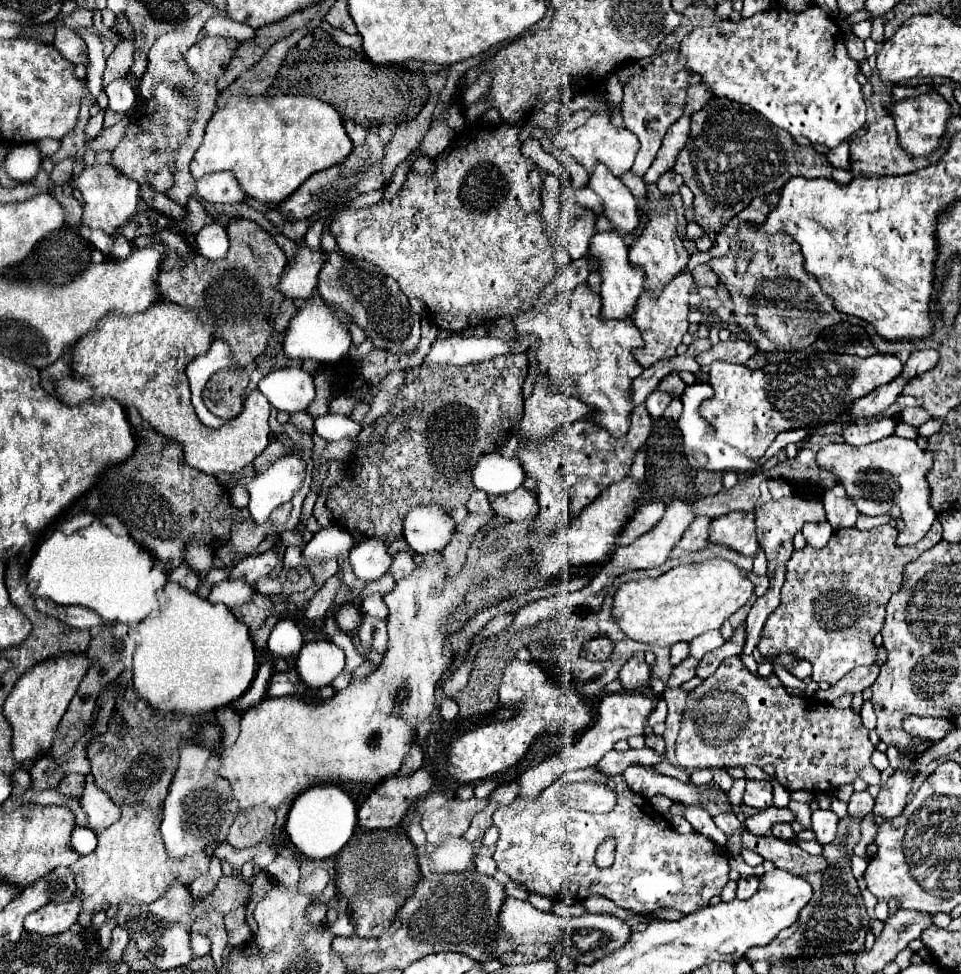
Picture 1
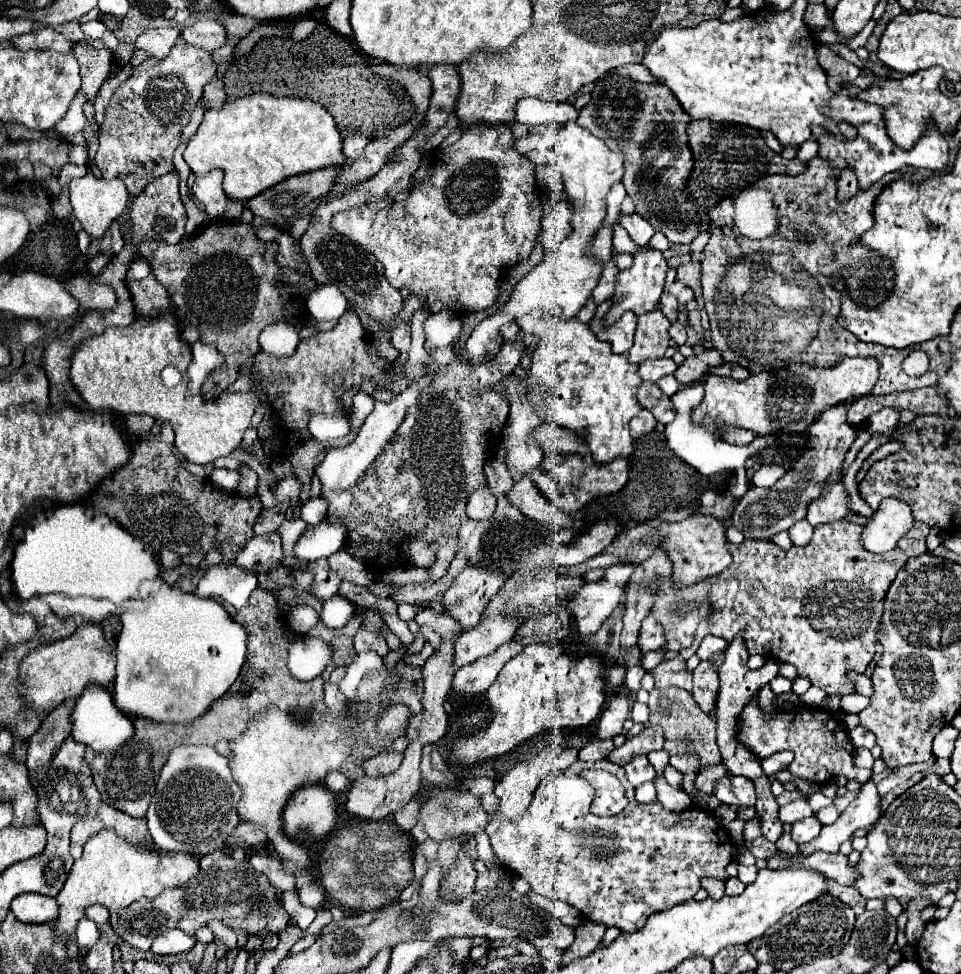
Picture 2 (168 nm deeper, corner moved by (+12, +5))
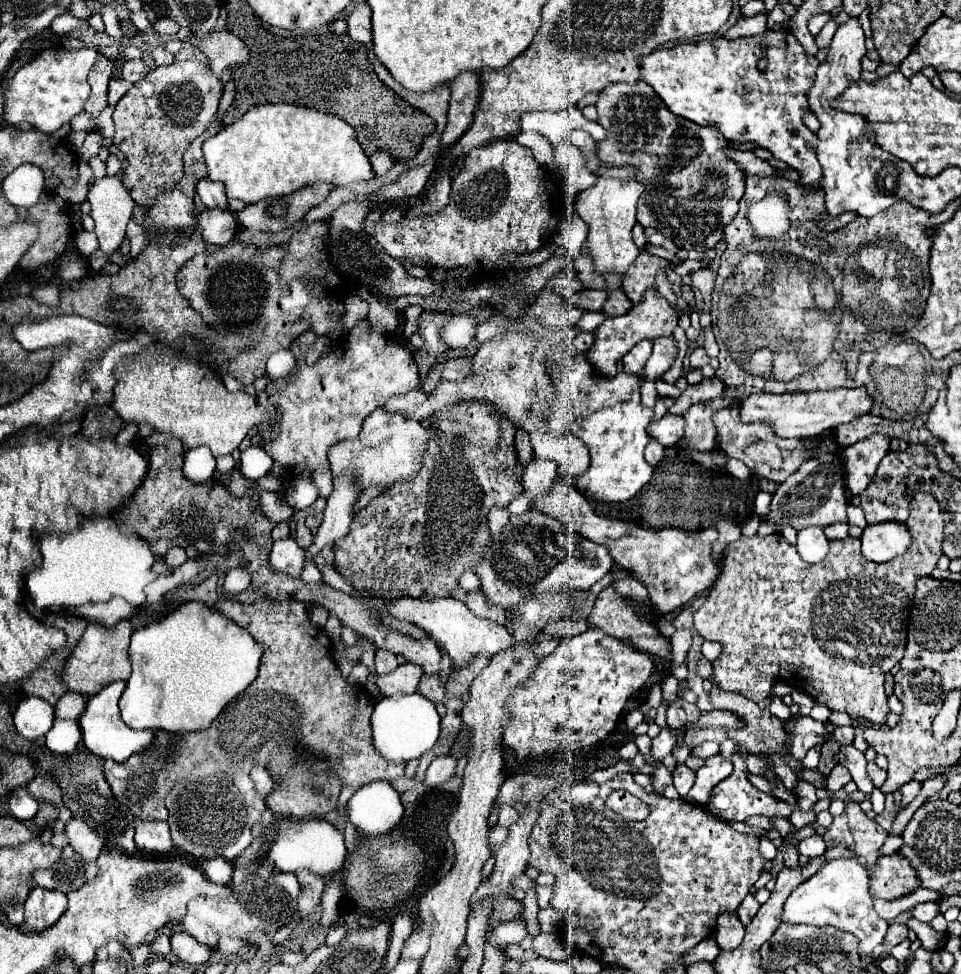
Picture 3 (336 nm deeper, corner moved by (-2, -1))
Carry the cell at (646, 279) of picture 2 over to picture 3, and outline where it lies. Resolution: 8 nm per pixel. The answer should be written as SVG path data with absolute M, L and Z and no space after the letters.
M648 289L644 295L644 301L640 305L634 305L630 309L630 313L620 315L620 317L608 317L602 325L596 327L594 331L594 343L592 347L586 351L586 359L592 363L594 371L602 377L614 377L616 375L616 367L618 361L626 355L626 351L630 351L636 343L640 341L654 341L658 337L670 337L674 333L678 325L678 317L676 311L668 305L668 301L656 291L656 289Z

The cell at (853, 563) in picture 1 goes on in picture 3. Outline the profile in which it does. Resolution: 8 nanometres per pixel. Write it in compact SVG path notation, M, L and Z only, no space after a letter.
M916 493L912 496L909 504L910 514L905 522L907 526L916 526L916 543L910 545L910 549L902 556L898 556L886 563L872 563L868 559L864 559L864 555L860 553L860 539L854 537L846 537L844 541L830 541L830 555L816 565L810 565L806 561L802 561L796 553L794 545L788 545L786 539L782 535L768 535L768 537L740 537L732 543L728 543L722 551L722 569L720 569L720 577L716 579L716 583L712 585L704 605L694 613L694 629L706 639L706 641L716 641L722 645L722 653L718 659L712 661L714 667L714 681L722 691L738 691L742 695L746 695L750 701L760 703L770 695L770 689L776 681L784 681L790 683L792 687L796 687L798 691L806 691L806 695L810 695L816 703L826 705L832 711L844 711L850 717L862 717L872 721L874 725L886 725L886 717L890 713L888 703L886 703L886 693L884 693L884 677L886 673L902 661L904 657L904 647L906 647L906 629L908 629L908 615L910 615L910 607L912 607L912 599L916 593L916 581L920 577L926 577L932 573L932 569L936 567L938 559L942 557L942 529L944 529L944 519L940 513L940 505L938 501L928 495L928 493Z

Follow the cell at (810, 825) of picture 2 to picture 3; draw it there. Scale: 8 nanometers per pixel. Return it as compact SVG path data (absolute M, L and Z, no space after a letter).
M820 835L806 837L798 845L798 853L806 855L806 857L818 857L818 855L822 855L822 851L826 851L826 843L824 843L824 839Z

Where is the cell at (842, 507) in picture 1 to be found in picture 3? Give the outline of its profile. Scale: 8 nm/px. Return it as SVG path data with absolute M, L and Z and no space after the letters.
M836 523L836 525L830 525L830 527L826 527L824 529L824 533L826 533L826 537L830 539L830 541L836 541L836 539L846 539L848 537L848 523Z

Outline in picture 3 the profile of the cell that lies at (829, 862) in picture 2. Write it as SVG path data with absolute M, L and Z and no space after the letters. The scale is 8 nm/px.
M900 853L880 857L874 873L870 875L870 889L878 899L894 901L916 891L918 887L920 879L916 869Z

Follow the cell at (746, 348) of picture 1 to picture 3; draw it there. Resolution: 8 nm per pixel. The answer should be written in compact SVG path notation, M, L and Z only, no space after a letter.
M714 377L712 379L702 379L698 385L686 387L678 395L676 403L668 409L668 413L672 413L672 415L684 415L690 405L716 399L716 397L722 395L722 391L724 391L724 383L720 379L714 379Z

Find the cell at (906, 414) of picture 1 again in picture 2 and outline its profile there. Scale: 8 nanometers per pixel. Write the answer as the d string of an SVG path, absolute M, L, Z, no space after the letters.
M884 407L882 411L874 413L868 419L868 431L870 433L890 433L898 425L898 419L900 419L900 409Z

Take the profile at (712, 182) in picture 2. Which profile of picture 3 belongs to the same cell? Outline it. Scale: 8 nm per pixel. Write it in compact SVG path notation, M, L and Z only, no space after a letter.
M728 145L728 155L732 157L732 159L736 159L736 163L740 163L742 165L742 169L744 169L744 173L746 175L762 175L762 177L768 177L768 175L774 175L774 167L770 167L766 161L762 161L762 159L758 159L752 151L736 151L736 149L732 149L730 145Z

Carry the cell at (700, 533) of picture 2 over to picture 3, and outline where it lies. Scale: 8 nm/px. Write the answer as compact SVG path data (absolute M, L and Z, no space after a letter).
M556 477L554 487L550 495L544 495L538 499L536 507L552 515L554 519L566 523L568 527L574 527L578 535L608 547L612 559L632 573L634 579L638 579L642 585L648 589L648 597L652 605L656 607L658 613L670 613L694 599L698 593L710 589L714 585L714 579L718 579L718 569L720 565L712 559L710 555L710 543L718 539L716 529L704 529L700 533L686 533L680 529L642 529L636 523L630 521L620 521L620 519L608 519L608 517L598 517L590 503L582 499L574 487L562 483L560 477Z

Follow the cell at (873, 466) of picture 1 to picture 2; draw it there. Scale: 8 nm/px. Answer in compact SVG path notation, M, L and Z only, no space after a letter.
M888 497L880 503L878 511L864 531L864 547L872 553L886 553L896 547L896 543L910 531L914 519L912 511L902 499Z

